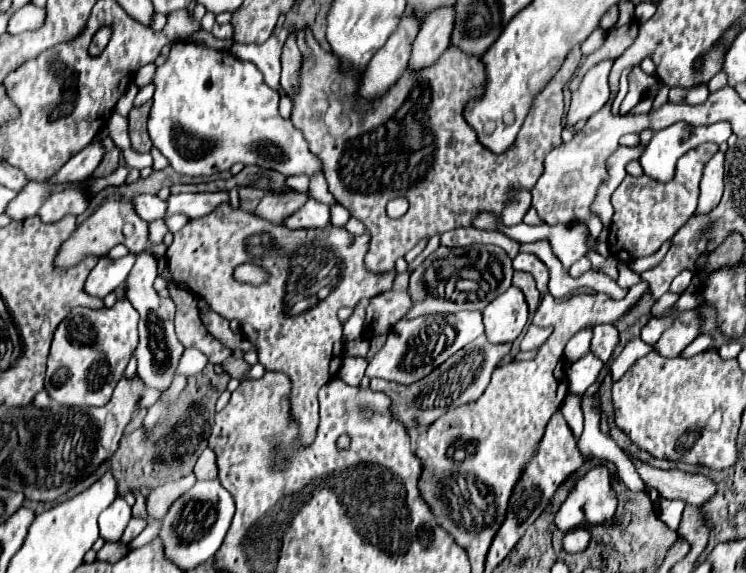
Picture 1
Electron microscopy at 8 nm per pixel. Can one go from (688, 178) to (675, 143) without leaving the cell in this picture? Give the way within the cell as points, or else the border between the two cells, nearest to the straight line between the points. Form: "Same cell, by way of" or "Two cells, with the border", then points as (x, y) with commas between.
Two cells, with the border (645, 175), (659, 182), (670, 182), (675, 177), (677, 162), (679, 158), (683, 157), (683, 154), (706, 143), (719, 145)

